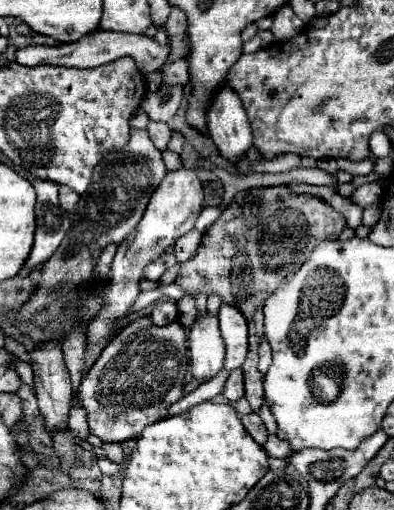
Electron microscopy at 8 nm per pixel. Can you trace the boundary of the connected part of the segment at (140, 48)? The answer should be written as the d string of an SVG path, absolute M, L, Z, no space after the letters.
M96 31L90 35L84 35L80 41L64 43L58 47L22 47L16 51L16 63L20 65L62 65L62 67L76 67L76 69L88 69L98 67L104 63L110 63L118 57L134 57L138 69L142 75L148 75L152 71L160 71L162 65L168 61L170 45L158 45L154 39L146 35L130 35L130 33L118 33L118 31Z

